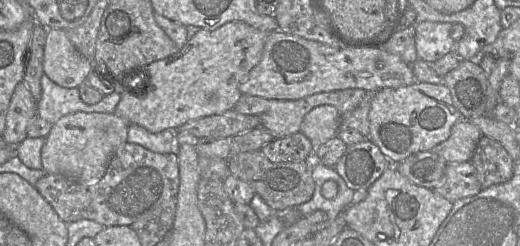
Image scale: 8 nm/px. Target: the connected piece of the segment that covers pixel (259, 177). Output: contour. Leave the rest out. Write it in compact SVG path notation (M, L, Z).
M260 150L232 154L226 160L230 174L250 184L273 211L297 207L313 195L315 182L312 167L305 160L272 162Z

